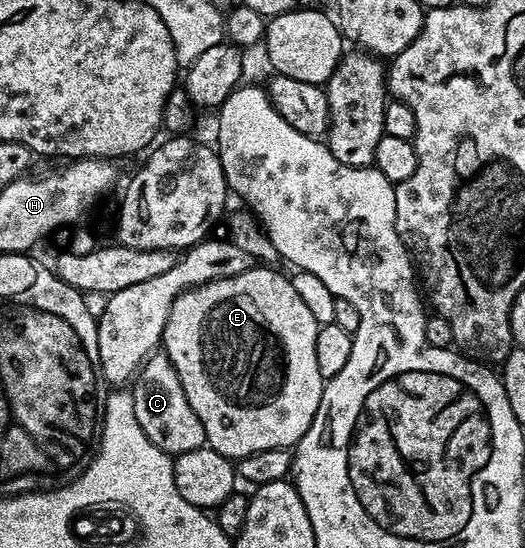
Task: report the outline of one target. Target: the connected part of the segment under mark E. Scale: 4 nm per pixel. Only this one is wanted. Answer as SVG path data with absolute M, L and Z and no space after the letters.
M257 264L253 269L234 278L215 279L213 282L205 283L197 289L182 294L167 316L163 353L171 360L175 372L179 372L179 384L183 384L183 392L187 392L187 404L195 408L195 416L199 416L203 424L203 432L209 449L219 452L224 458L230 460L240 460L255 452L267 452L267 448L287 450L296 447L297 441L305 435L307 428L311 428L311 420L315 420L315 412L319 412L319 400L323 400L327 379L319 372L319 359L315 356L315 340L319 324L315 316L311 316L307 304L303 304L299 292L295 292L292 281L273 269L277 268Z

